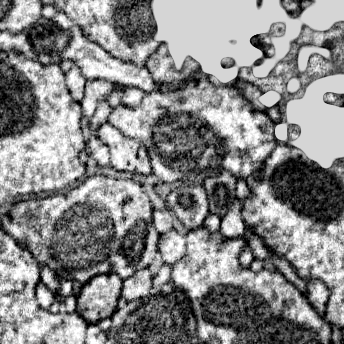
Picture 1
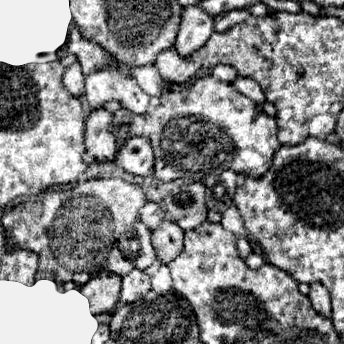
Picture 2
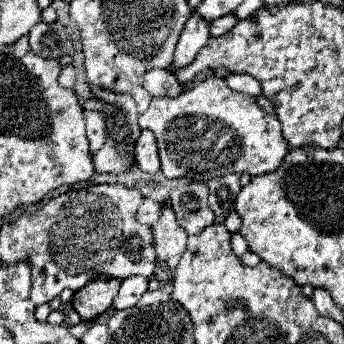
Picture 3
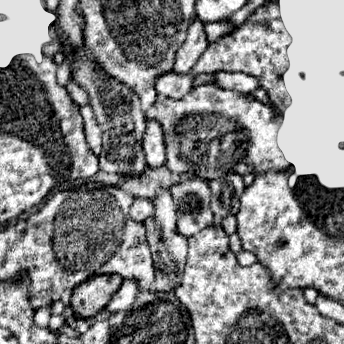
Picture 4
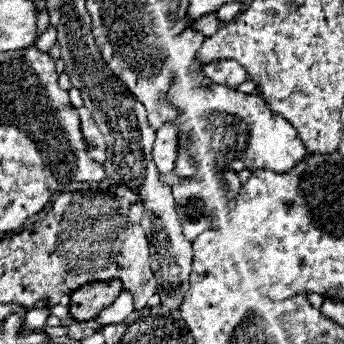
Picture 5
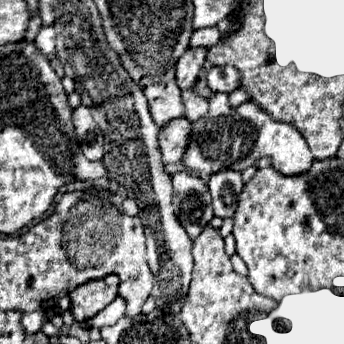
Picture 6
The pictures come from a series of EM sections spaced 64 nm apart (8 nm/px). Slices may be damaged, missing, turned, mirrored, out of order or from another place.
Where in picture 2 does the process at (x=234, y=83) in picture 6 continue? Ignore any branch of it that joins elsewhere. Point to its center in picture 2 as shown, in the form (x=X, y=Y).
(x=249, y=87)

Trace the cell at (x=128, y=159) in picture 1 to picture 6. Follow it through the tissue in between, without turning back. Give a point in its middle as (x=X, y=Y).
(x=173, y=142)

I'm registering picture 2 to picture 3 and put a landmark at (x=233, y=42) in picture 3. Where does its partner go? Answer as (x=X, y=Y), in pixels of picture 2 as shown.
(x=234, y=41)

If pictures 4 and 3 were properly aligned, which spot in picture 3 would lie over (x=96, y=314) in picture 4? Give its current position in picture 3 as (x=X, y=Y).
(x=95, y=316)

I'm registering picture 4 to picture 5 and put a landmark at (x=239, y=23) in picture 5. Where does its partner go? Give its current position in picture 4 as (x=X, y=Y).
(x=239, y=34)

